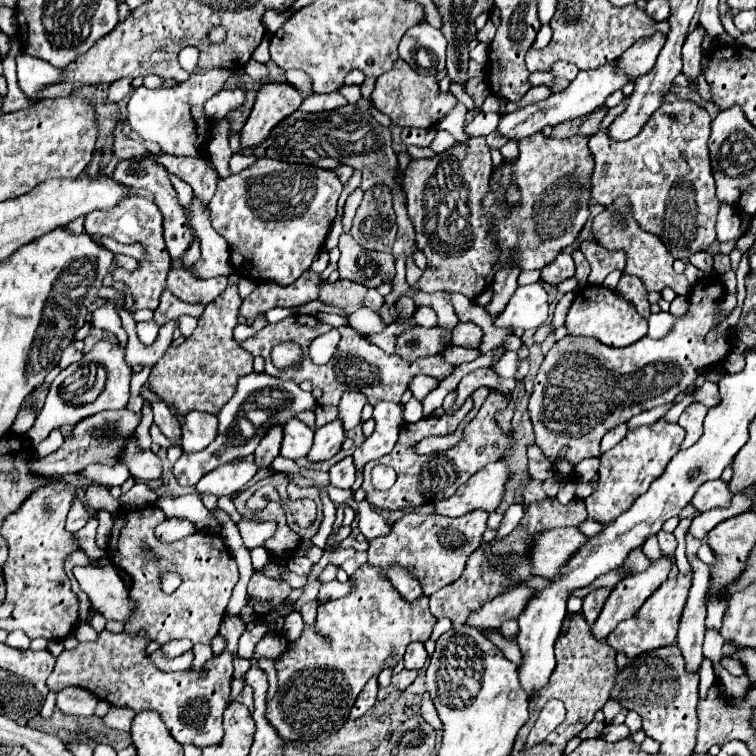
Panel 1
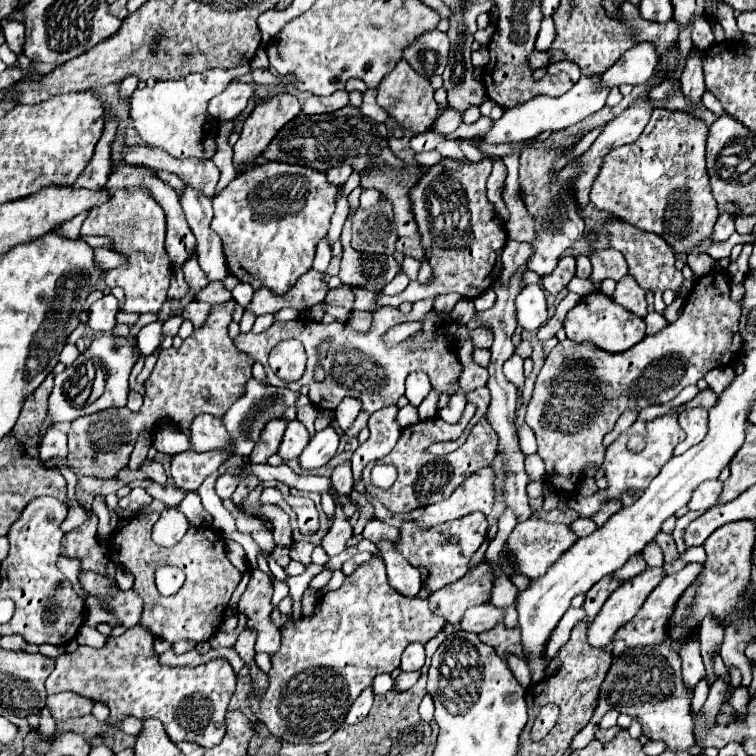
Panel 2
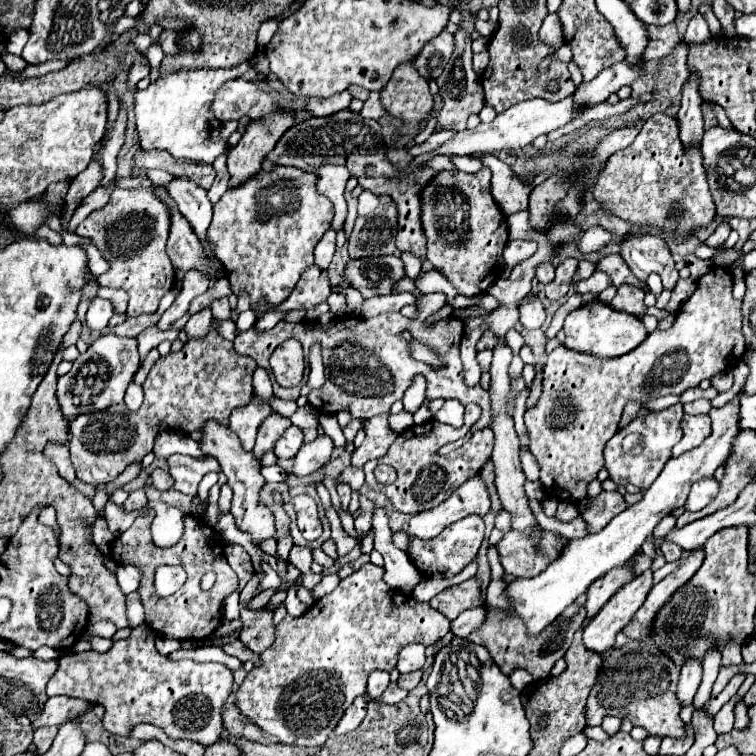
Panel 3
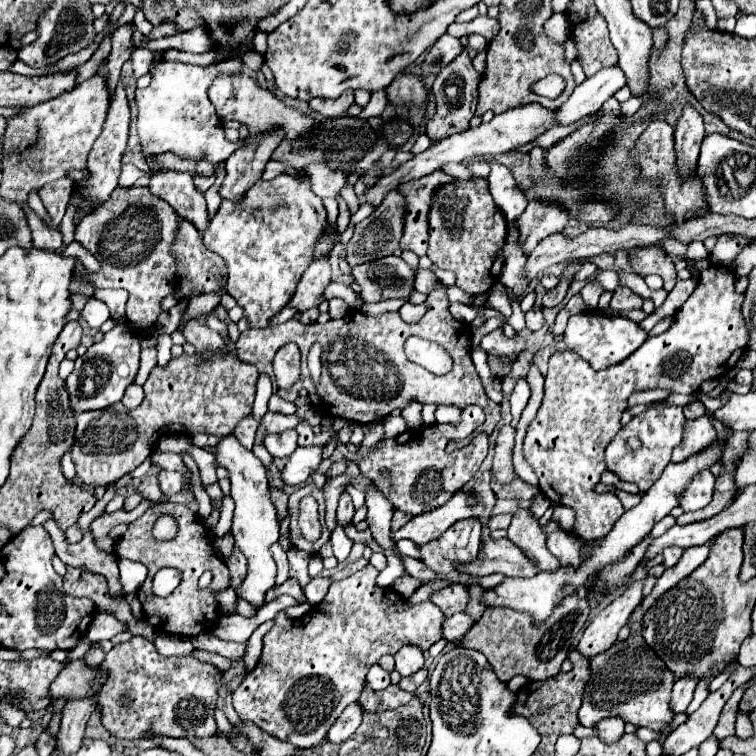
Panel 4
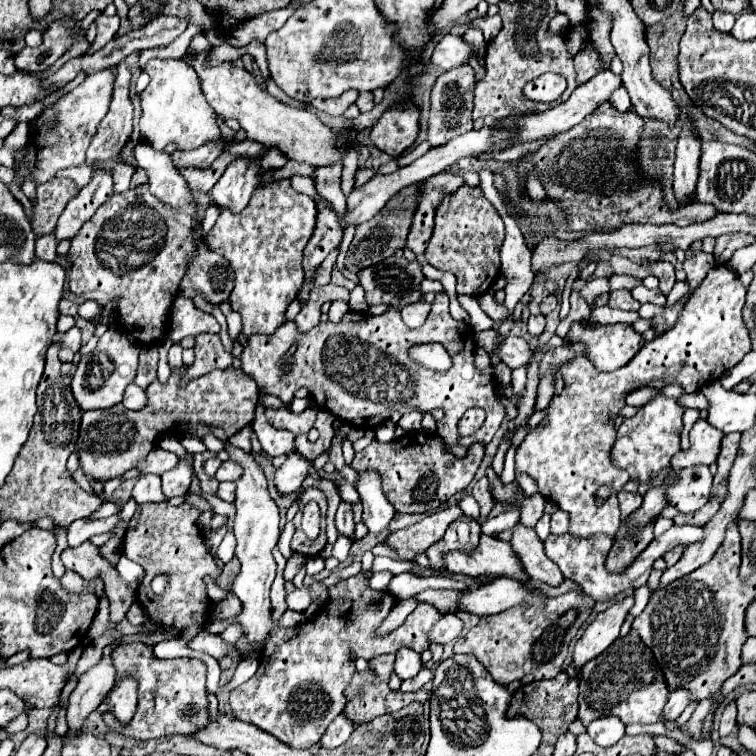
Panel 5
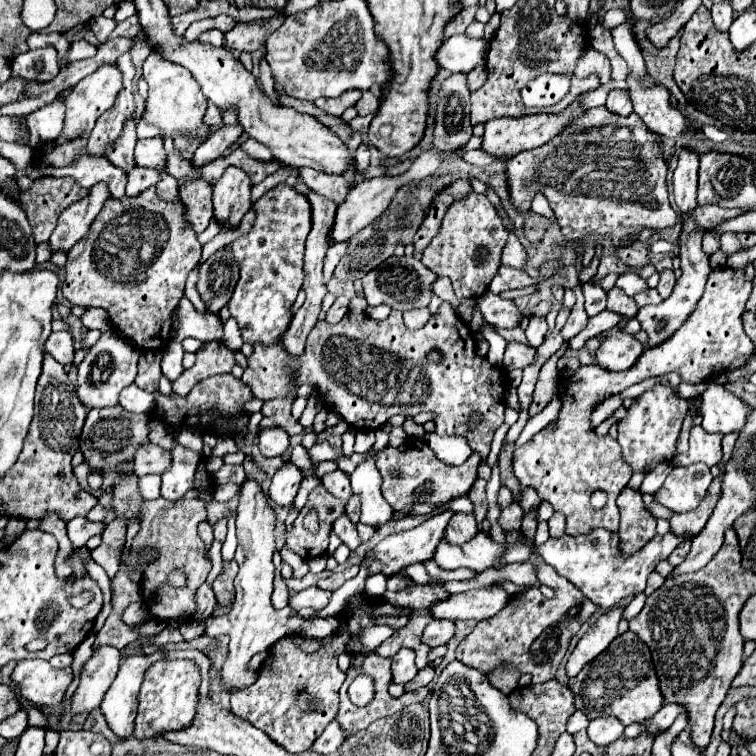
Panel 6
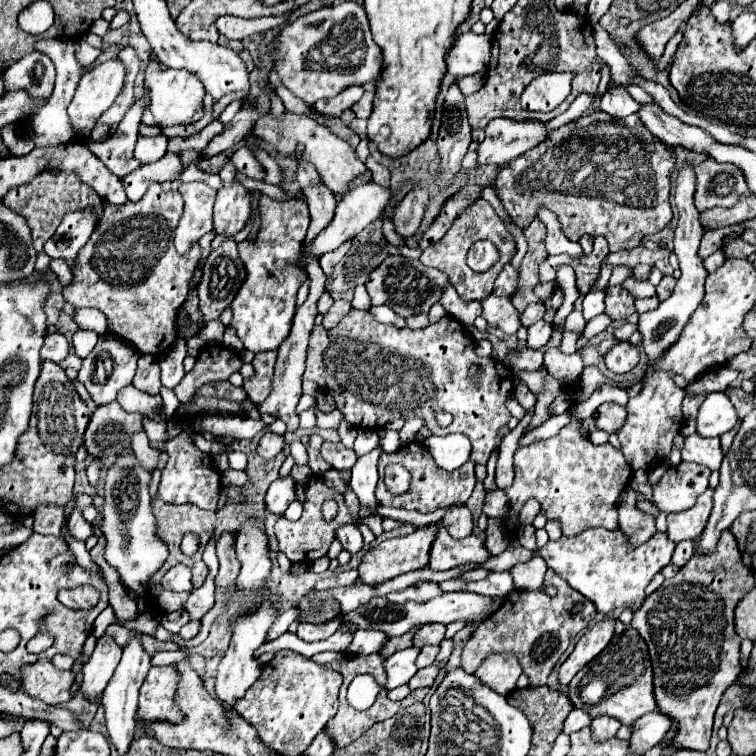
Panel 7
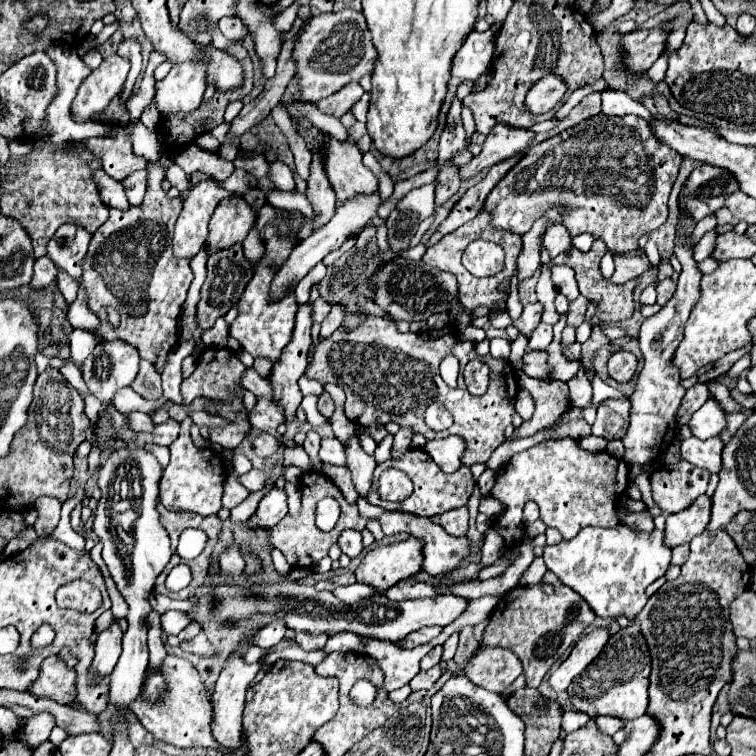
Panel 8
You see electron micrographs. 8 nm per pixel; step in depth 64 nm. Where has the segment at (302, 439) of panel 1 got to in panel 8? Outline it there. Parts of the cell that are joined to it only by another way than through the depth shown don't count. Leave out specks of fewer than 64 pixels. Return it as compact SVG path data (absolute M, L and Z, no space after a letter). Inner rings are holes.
M262 432L260 436L254 438L254 452L256 452L256 456L260 456L260 458L272 456L278 448L280 448L278 438L272 436L272 434L268 434L268 432Z

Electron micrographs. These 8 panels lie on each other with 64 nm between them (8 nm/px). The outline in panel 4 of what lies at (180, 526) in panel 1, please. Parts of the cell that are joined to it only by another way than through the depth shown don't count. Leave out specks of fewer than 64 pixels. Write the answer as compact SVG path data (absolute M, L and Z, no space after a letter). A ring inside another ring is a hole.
M142 500L134 512L118 510L116 514L102 514L102 516L98 516L98 518L90 524L90 532L94 534L94 542L96 542L96 546L102 548L104 552L112 552L112 544L114 544L114 540L108 536L108 532L110 532L116 524L120 524L120 522L132 522L132 518L136 520L142 512L146 512L146 510L153 504L154 502ZM162 514L162 516L158 516L158 520L156 520L152 532L154 532L154 538L160 540L160 542L174 540L174 538L176 538L176 532L178 532L176 518L170 516L170 514Z

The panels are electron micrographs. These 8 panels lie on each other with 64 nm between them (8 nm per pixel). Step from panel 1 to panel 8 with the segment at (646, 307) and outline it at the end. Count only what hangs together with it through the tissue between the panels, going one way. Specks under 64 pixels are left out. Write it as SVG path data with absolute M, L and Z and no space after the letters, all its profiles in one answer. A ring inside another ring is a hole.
M596 239L592 244L592 250L590 252L580 252L576 248L572 248L570 252L564 252L556 256L556 264L563 264L568 266L568 256L572 254L572 270L576 272L576 282L578 282L578 289L581 295L589 300L594 300L600 304L600 310L598 314L592 318L592 324L596 322L620 322L620 320L626 320L632 316L634 312L634 298L632 298L632 292L634 292L634 282L626 282L622 286L616 286L616 284L610 284L608 279L602 278L600 270L600 261L606 254L606 244L602 240ZM576 256L580 256L580 262L576 260Z

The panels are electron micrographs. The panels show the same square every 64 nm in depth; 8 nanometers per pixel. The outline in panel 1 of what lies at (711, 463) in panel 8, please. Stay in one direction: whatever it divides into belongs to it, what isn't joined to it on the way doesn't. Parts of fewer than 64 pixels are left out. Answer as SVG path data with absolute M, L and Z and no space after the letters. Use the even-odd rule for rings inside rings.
M692 402L680 416L680 426L686 430L688 434L688 446L692 446L700 436L702 436L702 422L706 416L708 408L704 404Z

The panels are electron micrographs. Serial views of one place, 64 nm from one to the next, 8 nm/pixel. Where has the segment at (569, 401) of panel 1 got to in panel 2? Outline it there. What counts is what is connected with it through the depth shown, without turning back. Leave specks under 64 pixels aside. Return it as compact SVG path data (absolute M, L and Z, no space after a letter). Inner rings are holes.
M710 272L696 280L692 292L686 296L686 306L680 318L656 336L646 336L636 346L626 352L604 352L594 344L576 344L574 340L558 342L548 354L536 384L534 394L526 410L526 424L534 430L538 440L538 456L546 464L548 482L556 492L574 492L580 480L580 472L586 464L600 466L604 460L602 438L610 432L624 410L648 408L652 404L664 404L676 398L682 388L688 384L696 384L704 374L718 366L728 366L740 356L742 338L738 334L738 318L740 318L740 302L730 300L728 276L724 272Z

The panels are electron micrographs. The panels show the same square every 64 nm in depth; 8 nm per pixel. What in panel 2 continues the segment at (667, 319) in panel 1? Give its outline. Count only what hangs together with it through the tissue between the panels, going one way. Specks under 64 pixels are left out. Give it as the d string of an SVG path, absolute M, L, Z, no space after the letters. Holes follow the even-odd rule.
M650 312L644 320L646 320L646 326L648 326L648 336L654 336L668 326L668 320L660 312Z

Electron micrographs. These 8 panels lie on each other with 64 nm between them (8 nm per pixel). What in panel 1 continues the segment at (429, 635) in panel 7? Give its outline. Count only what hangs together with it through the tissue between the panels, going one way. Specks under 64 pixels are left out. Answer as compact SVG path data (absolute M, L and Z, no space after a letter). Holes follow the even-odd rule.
M516 586L514 590L496 596L488 604L484 604L480 610L472 612L472 616L468 618L468 626L474 626L474 628L500 628L506 620L518 618L520 612L524 612L528 600L536 592L538 590L534 590L530 586L520 586L520 588Z

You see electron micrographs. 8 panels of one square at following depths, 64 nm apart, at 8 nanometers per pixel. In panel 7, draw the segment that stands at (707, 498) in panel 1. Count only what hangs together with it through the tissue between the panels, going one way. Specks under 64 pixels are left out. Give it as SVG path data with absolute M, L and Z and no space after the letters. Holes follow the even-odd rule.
M700 464L670 466L654 486L652 502L662 512L684 512L696 504L696 498L708 488L710 470Z

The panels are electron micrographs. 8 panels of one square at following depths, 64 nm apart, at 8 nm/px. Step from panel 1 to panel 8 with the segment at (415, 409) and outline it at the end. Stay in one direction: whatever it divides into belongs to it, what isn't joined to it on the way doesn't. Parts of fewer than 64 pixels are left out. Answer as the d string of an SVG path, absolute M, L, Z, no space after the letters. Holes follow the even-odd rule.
M352 438L346 444L346 452L348 452L348 468L352 472L352 482L356 486L356 492L362 498L368 498L370 488L372 488L372 476L374 476L374 468L376 468L376 458L358 450L358 438Z

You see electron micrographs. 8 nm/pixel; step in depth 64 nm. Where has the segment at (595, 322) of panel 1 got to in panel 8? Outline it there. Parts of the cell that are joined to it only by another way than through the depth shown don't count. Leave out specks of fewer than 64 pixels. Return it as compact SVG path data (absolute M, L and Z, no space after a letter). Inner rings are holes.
M620 350L620 352L614 352L610 356L610 360L608 360L608 374L612 378L616 378L618 382L628 382L634 376L636 366L638 366L638 358L632 352Z

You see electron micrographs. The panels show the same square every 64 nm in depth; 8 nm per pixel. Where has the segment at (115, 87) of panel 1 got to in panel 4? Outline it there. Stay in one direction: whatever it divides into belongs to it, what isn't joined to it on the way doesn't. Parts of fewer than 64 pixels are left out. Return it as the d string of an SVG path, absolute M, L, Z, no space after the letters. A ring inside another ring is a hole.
M134 50L132 52L132 68L134 68L134 78L138 80L140 76L148 74L150 72L150 64L152 64L152 58L155 57L156 51L154 50Z

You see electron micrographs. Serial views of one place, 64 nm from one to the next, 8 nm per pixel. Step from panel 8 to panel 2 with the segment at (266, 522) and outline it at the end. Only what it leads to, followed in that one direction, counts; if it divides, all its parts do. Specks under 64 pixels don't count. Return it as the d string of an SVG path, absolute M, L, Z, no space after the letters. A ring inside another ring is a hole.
M326 426L324 430L316 432L312 436L310 444L304 448L304 452L298 458L302 468L312 470L312 468L324 466L336 454L338 444L340 444L340 436L338 436L338 430L334 426Z

